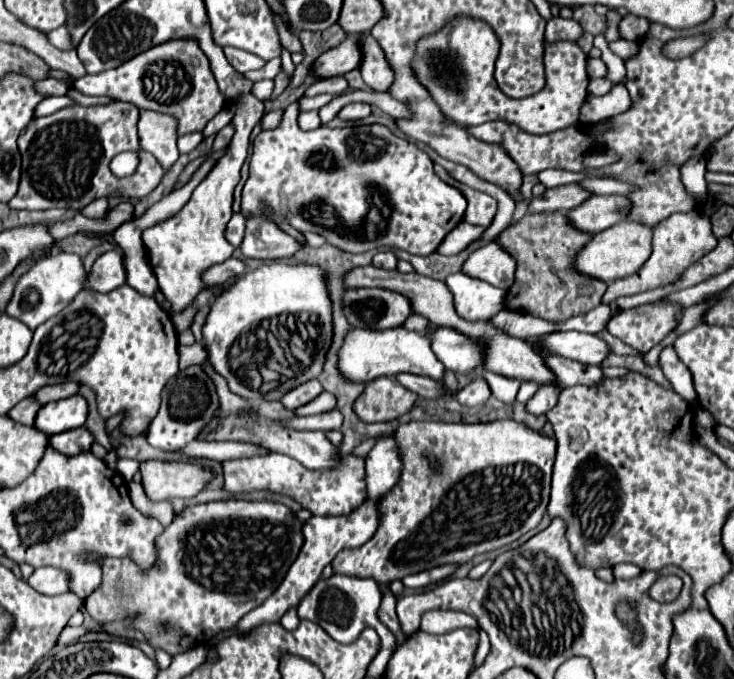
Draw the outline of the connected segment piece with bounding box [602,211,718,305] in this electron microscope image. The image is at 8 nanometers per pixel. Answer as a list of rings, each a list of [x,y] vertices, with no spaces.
[[[690,211],[690,213],[672,213],[668,219],[656,225],[654,239],[652,239],[652,255],[642,265],[642,269],[636,275],[630,275],[628,279],[620,279],[608,285],[608,291],[602,297],[604,305],[610,305],[622,295],[636,295],[640,291],[648,291],[654,287],[662,287],[668,283],[674,283],[682,271],[698,261],[704,253],[714,249],[718,239],[712,235],[712,227],[708,225],[708,215],[702,211]]]

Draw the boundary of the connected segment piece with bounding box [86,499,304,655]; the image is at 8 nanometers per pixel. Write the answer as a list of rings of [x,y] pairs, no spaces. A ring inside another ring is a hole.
[[[230,499],[196,505],[186,509],[182,515],[176,515],[176,519],[164,529],[164,535],[158,539],[160,555],[156,559],[156,567],[150,571],[142,573],[130,559],[102,557],[98,563],[104,573],[102,587],[86,599],[86,607],[100,623],[138,615],[136,629],[146,633],[150,645],[162,647],[168,655],[174,655],[208,641],[220,629],[234,627],[248,611],[264,603],[284,581],[288,567],[300,551],[300,543],[304,543],[302,523],[282,503]],[[164,621],[170,621],[174,629],[164,629]]]

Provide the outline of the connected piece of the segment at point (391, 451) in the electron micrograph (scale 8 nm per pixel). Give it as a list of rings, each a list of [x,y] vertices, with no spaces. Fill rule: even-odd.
[[[394,437],[378,439],[366,455],[366,493],[368,501],[380,499],[388,489],[394,487],[400,475],[400,457],[396,451]]]

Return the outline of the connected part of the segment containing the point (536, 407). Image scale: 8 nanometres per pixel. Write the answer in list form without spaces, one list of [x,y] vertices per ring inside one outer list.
[[[528,383],[530,401],[526,403],[526,411],[532,415],[546,415],[558,403],[558,393],[560,391],[556,391],[556,387],[538,387],[538,391],[536,391],[536,385]]]

